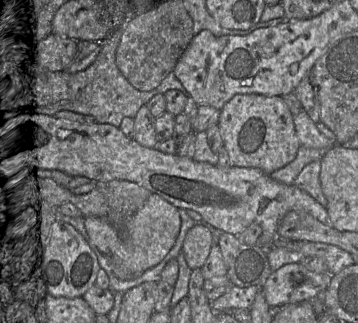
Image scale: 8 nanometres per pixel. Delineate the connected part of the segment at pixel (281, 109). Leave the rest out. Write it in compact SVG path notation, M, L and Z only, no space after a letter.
M237 94L222 108L218 126L234 165L257 168L267 175L292 162L301 146L293 115L282 96Z

